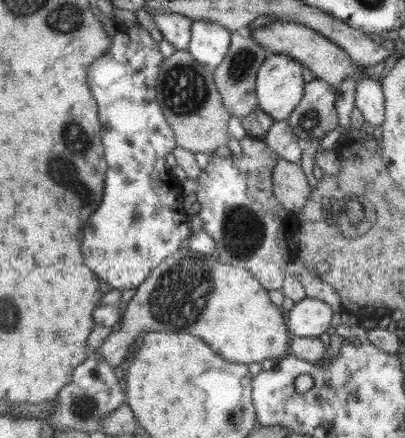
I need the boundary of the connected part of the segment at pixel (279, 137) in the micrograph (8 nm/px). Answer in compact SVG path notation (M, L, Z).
M286 120L274 121L263 137L268 149L277 157L291 163L301 162L302 150L299 147L299 138L295 136L293 127L289 126Z

